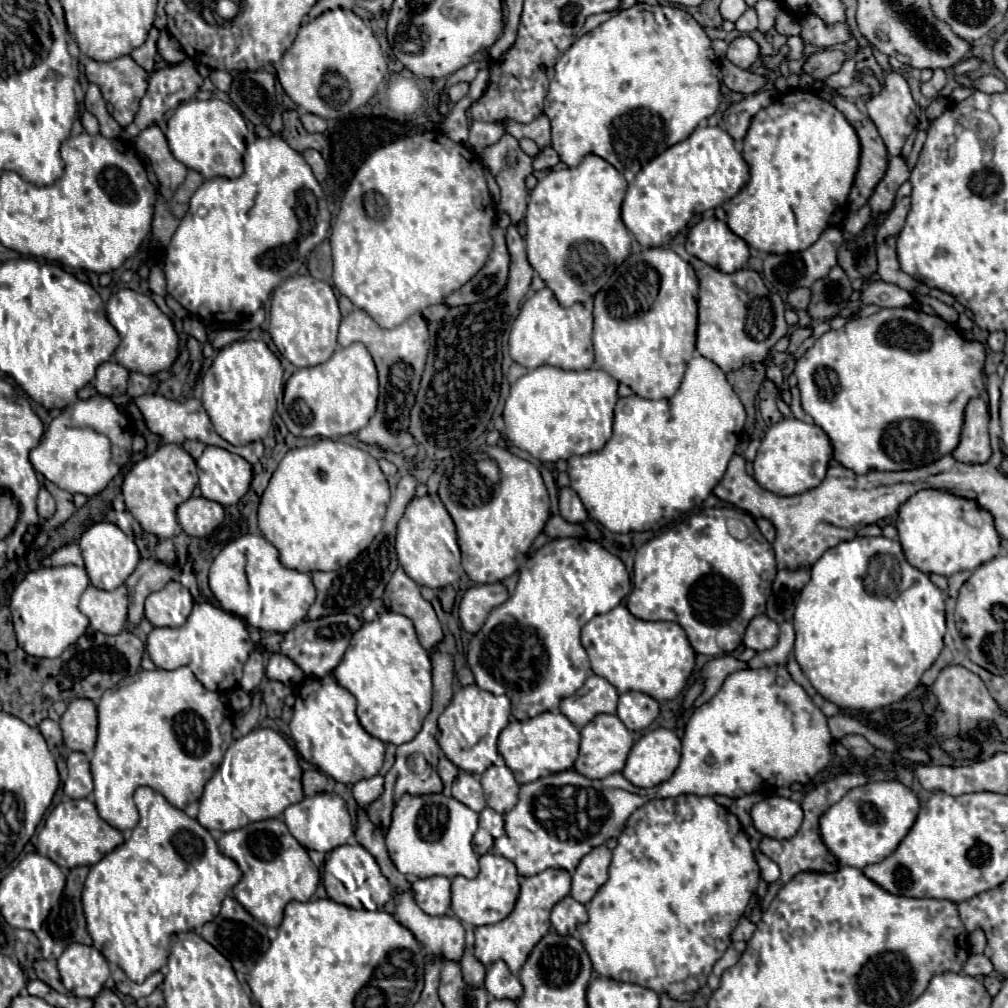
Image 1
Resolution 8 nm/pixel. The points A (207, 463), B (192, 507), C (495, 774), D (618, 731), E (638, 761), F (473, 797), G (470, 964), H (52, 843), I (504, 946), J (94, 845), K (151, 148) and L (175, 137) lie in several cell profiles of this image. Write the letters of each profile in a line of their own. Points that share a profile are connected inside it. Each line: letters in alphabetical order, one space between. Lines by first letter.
A
B
C
D
E
F
G
H J
I
K
L

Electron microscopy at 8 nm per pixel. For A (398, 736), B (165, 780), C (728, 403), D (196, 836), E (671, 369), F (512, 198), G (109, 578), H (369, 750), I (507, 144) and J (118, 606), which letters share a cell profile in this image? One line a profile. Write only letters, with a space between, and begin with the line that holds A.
A
B
C
D
E
F I
G
H
J

